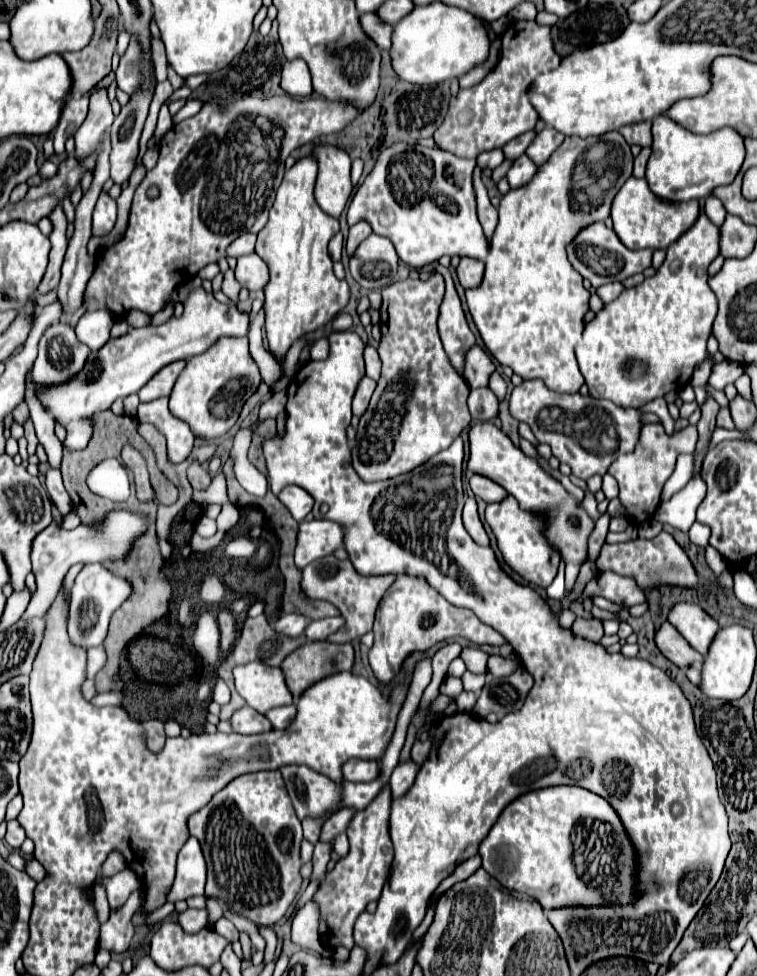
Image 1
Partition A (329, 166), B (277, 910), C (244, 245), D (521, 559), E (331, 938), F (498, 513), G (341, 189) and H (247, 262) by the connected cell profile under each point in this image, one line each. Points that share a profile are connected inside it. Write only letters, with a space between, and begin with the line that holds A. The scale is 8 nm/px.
A G
B
C
D F
E
H

